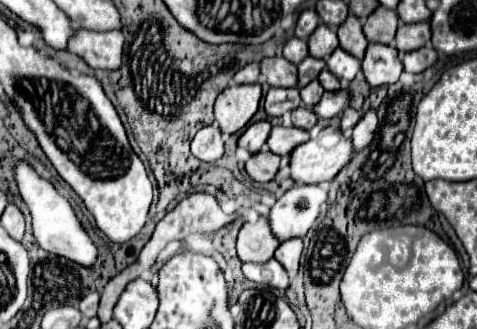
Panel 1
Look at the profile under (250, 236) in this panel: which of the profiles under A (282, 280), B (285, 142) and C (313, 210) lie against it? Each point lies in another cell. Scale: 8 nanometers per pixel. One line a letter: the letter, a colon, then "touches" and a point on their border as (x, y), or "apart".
A: touches (258, 263)
B: apart
C: touches (271, 230)

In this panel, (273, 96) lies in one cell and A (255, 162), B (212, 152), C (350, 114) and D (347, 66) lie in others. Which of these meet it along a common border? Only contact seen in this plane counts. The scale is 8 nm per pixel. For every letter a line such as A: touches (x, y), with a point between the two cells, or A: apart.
A: apart
B: apart
C: apart
D: apart

